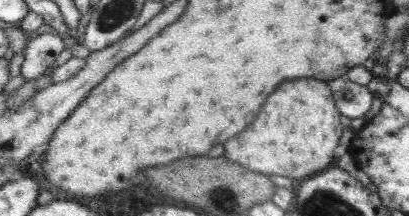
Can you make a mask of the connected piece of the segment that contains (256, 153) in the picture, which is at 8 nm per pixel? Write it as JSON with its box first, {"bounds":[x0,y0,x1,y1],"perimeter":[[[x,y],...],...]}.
{"bounds":[223,79,343,179],"perimeter":[[[295,79],[281,83],[267,97],[255,123],[229,139],[223,147],[227,159],[251,171],[307,179],[307,175],[331,163],[343,129],[329,85],[317,79]]]}

